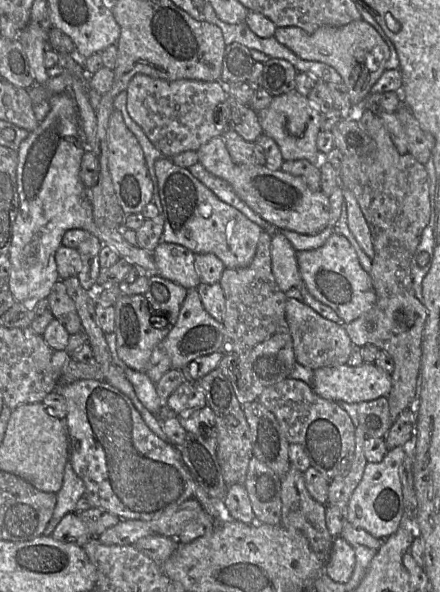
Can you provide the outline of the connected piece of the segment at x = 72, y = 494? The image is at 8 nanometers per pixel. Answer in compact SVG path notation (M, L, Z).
M67 433L67 462L61 489L56 493L57 501L53 515L43 534L50 536L61 519L68 513L74 512L78 500L85 496L86 487L81 478L74 472L69 461L69 440Z

